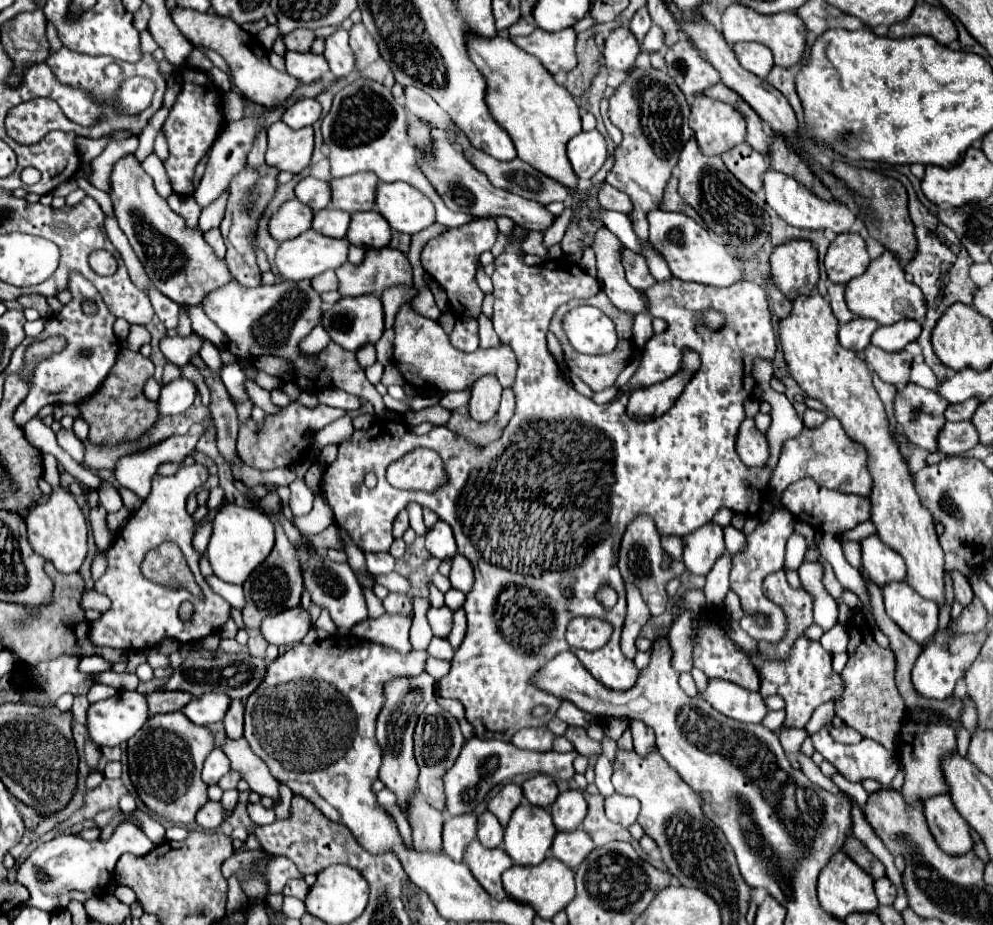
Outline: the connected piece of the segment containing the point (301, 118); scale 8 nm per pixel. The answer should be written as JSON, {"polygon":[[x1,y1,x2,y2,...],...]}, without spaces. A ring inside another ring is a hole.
{"polygon":[[301,99,285,111,283,121,291,129,301,129,307,125,313,125,319,117,321,117,321,103,317,99]]}

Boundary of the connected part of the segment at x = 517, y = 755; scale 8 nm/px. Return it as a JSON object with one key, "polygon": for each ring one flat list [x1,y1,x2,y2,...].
{"polygon":[[473,737,463,745,461,755,457,757,455,765,445,775,445,793,447,793,447,813,449,815,463,815,475,811,475,807,483,801,487,791,499,785,505,779,511,779,519,773,545,773,559,779,571,779,575,775,573,759,577,751,569,753,555,753,555,751,521,751,511,743,499,739,479,739]]}

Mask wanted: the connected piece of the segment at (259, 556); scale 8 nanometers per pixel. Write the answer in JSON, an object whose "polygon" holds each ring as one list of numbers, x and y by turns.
{"polygon":[[229,503,213,519,213,535,207,547,207,559,211,561,211,567,219,579,241,585,251,575,251,571,261,561,265,561,273,545,275,531,269,517,265,517,261,511]]}

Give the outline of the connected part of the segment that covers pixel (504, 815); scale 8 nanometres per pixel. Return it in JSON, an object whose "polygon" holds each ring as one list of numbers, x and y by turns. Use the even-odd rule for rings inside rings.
{"polygon":[[509,783,505,785,491,801,489,801,489,811,503,823,503,827,509,823,511,813,515,811,515,807,523,801,523,791,519,785]]}

